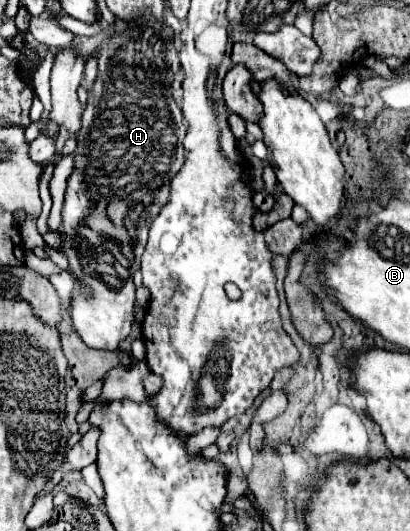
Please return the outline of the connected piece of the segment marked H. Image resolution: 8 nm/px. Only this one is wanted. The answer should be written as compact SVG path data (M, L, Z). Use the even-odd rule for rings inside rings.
M117 17L117 23L115 23L115 29L111 31L109 35L109 41L105 41L99 49L99 73L97 73L97 79L89 91L89 97L87 99L87 105L83 109L83 115L81 115L81 129L79 133L75 135L77 139L77 149L75 149L75 169L69 177L69 185L67 185L67 193L65 193L65 205L63 205L63 227L61 227L61 235L63 235L63 243L61 243L61 253L67 257L69 261L69 271L73 275L73 279L77 281L77 285L87 285L91 289L91 295L89 299L85 299L85 293L81 291L81 287L77 287L71 295L71 319L73 319L73 325L77 329L77 333L81 335L81 339L93 347L93 349L109 349L109 351L115 351L117 349L117 343L121 343L133 329L133 305L135 305L135 287L133 287L133 273L139 269L141 265L141 255L143 255L143 249L145 249L145 243L147 243L147 231L149 231L149 223L151 219L155 219L155 215L161 211L161 207L169 201L169 191L171 191L171 181L175 177L175 173L179 173L179 169L183 167L183 157L185 157L185 151L183 151L183 137L187 135L187 123L183 119L183 113L177 105L173 105L173 99L171 99L171 83L175 79L175 73L179 71L179 55L177 55L177 49L175 49L175 35L173 35L173 29L165 23L165 21L155 21L155 17L143 17L143 21L123 21ZM89 189L97 189L99 195L103 195L99 199L99 203L91 203L89 199ZM89 215L95 215L91 219L91 225L89 229L85 229L85 219Z

